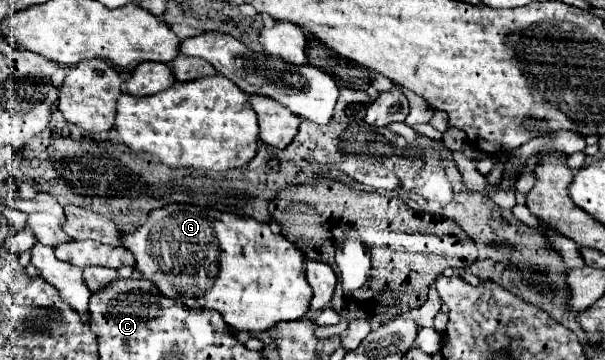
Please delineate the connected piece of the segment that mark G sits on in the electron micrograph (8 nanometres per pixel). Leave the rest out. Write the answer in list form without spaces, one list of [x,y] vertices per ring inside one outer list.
[[[170,205],[154,211],[148,223],[132,233],[120,235],[122,247],[128,249],[136,265],[134,269],[150,279],[164,297],[182,301],[190,309],[214,309],[222,315],[228,327],[236,331],[264,331],[278,321],[294,321],[306,315],[312,289],[304,273],[304,255],[282,233],[274,233],[268,223],[258,223],[252,217],[222,213],[198,205]]]

